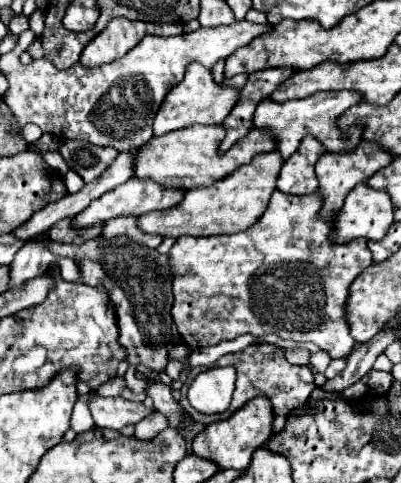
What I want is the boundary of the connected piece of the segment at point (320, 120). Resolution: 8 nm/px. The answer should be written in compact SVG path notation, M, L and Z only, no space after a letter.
M346 89L340 93L314 93L312 97L306 99L296 99L296 101L284 101L282 105L276 101L262 101L264 105L256 108L254 125L256 127L270 127L272 133L276 135L278 141L278 151L284 159L288 159L300 145L300 141L306 135L314 135L318 141L326 145L330 153L340 153L340 151L350 151L360 143L360 129L352 129L348 137L340 137L340 129L336 129L336 121L340 115L344 115L346 109L352 105L360 103L360 97L356 93L348 93Z

